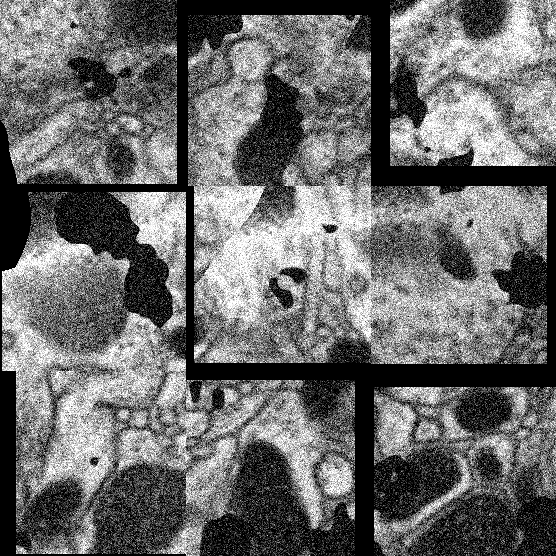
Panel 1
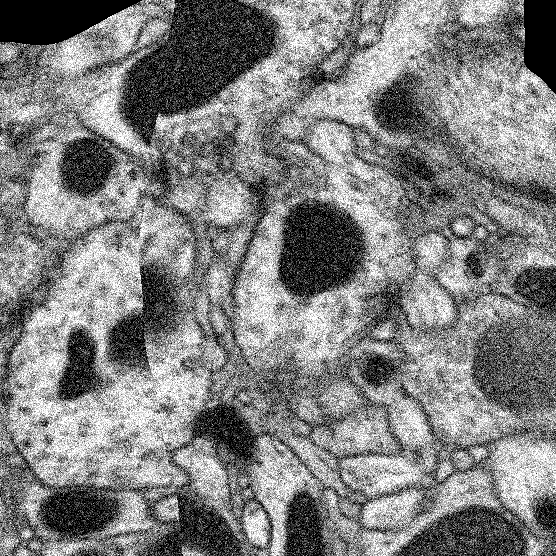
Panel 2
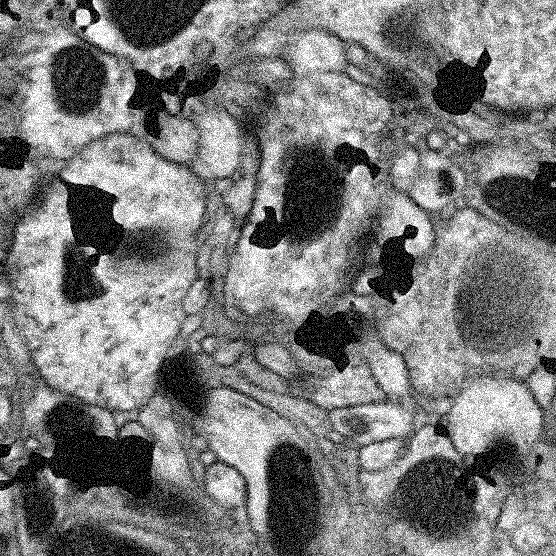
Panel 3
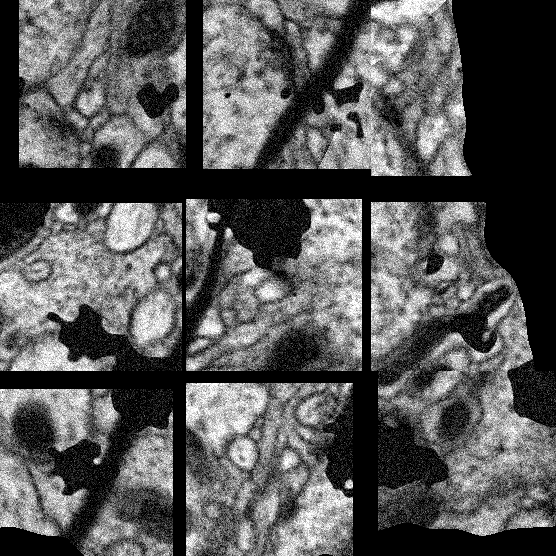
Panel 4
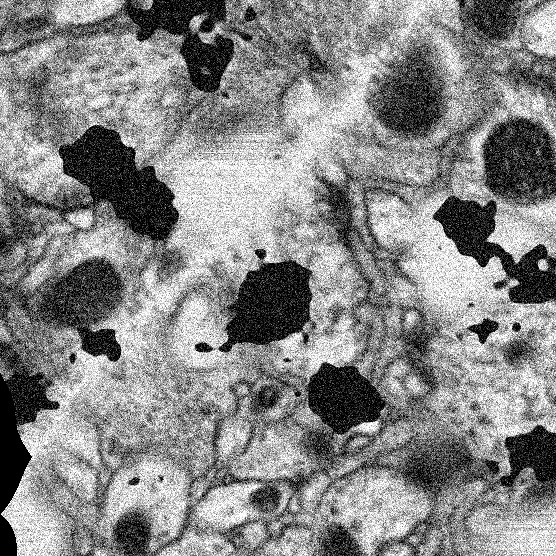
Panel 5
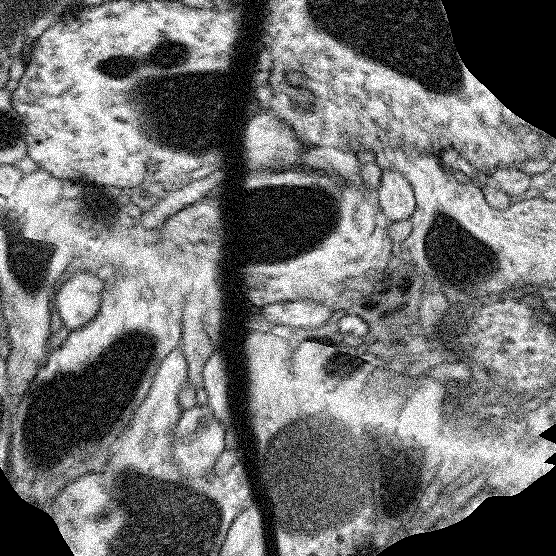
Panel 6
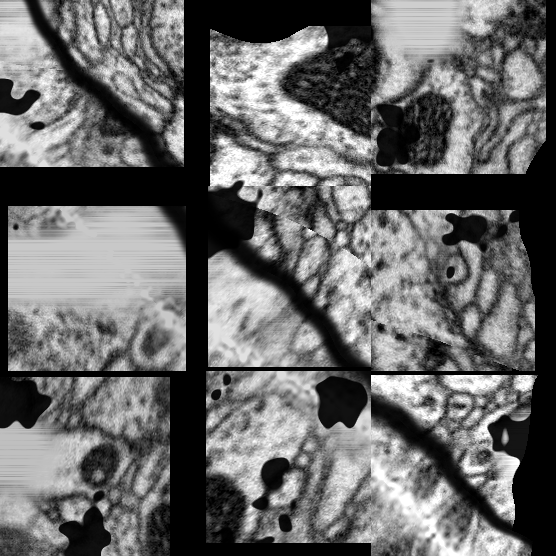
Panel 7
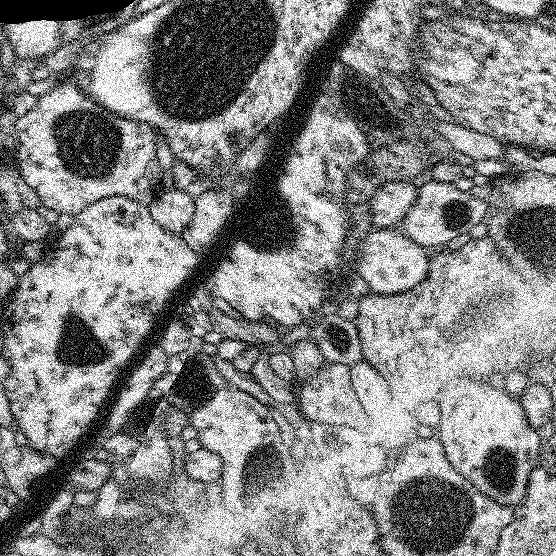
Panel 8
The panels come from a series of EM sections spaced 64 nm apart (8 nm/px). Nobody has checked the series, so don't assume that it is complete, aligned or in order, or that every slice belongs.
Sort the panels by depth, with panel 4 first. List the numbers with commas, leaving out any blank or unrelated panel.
4, 5, 7, 8, 3, 2, 1, 6

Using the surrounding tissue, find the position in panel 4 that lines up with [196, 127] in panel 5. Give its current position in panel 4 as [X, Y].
[98, 31]

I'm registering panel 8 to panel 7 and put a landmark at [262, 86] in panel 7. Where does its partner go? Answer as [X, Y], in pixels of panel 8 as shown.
[280, 21]

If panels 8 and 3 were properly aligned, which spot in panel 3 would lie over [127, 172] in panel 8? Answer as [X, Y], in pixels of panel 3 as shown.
[117, 104]

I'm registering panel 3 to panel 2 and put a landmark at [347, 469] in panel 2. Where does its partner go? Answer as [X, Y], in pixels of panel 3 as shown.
[341, 420]

